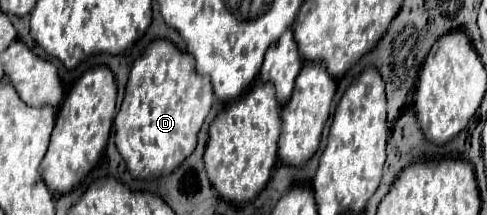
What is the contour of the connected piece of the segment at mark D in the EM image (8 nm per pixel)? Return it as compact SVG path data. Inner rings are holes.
M155 40L135 60L123 104L115 116L115 142L127 170L137 180L171 174L195 150L197 134L215 96L207 76L195 72L195 62L167 40Z

